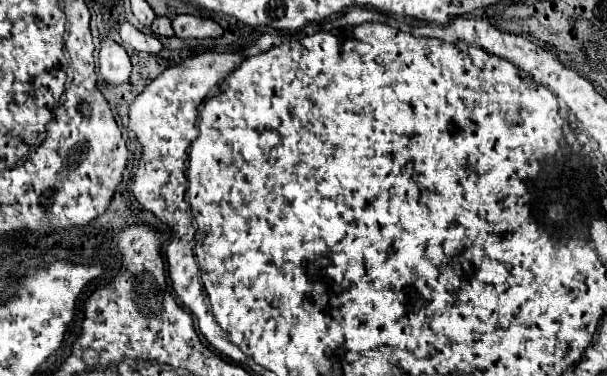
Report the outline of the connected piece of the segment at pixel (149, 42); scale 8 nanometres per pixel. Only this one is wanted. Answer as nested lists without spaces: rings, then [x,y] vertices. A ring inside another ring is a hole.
[[[124,22],[120,26],[120,38],[124,40],[124,44],[128,44],[130,48],[138,50],[138,52],[148,52],[148,54],[156,54],[162,50],[162,44],[156,36],[146,36],[142,32],[138,32],[132,24]]]

